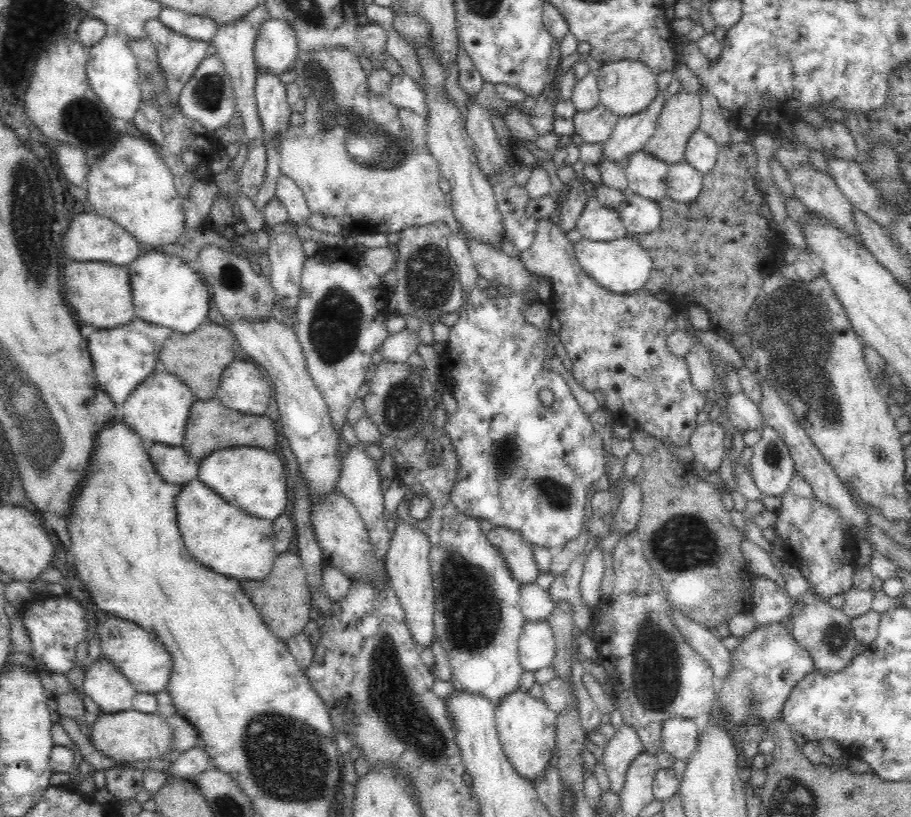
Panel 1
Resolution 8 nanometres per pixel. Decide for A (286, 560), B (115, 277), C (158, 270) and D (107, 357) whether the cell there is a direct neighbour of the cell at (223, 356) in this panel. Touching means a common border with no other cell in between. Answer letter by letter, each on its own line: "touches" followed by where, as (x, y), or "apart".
A: apart
B: apart
C: touches (191, 331)
D: touches (159, 350)

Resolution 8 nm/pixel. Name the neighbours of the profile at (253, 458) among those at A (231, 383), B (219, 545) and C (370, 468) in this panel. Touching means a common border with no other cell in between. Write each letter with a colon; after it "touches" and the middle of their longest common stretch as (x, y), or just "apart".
A: apart
B: touches (230, 503)
C: apart

